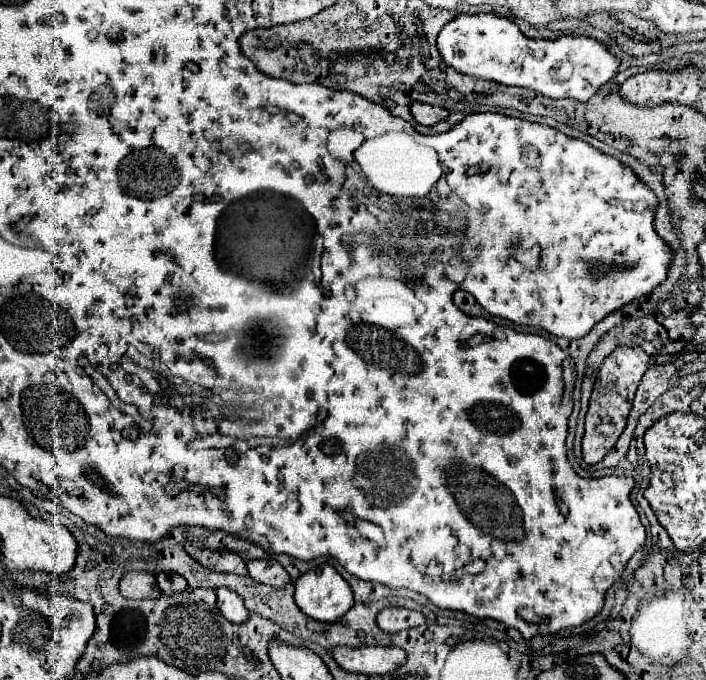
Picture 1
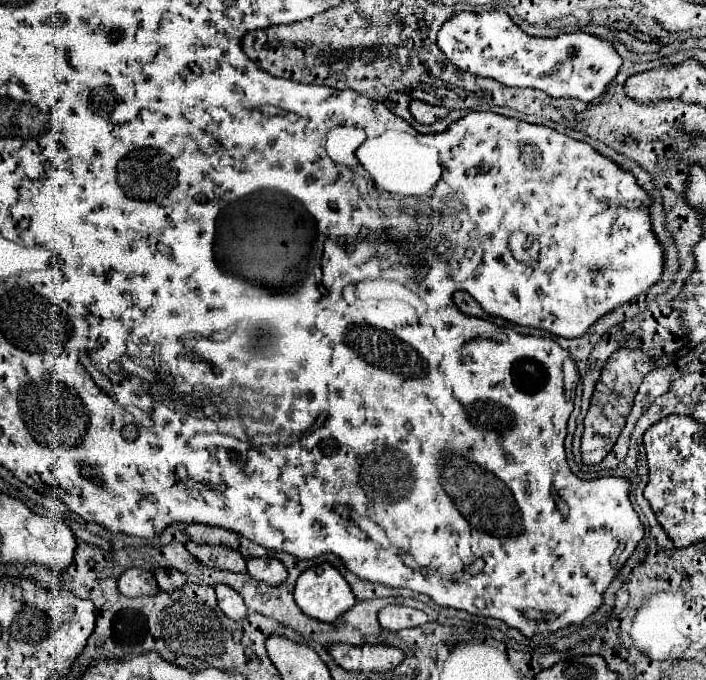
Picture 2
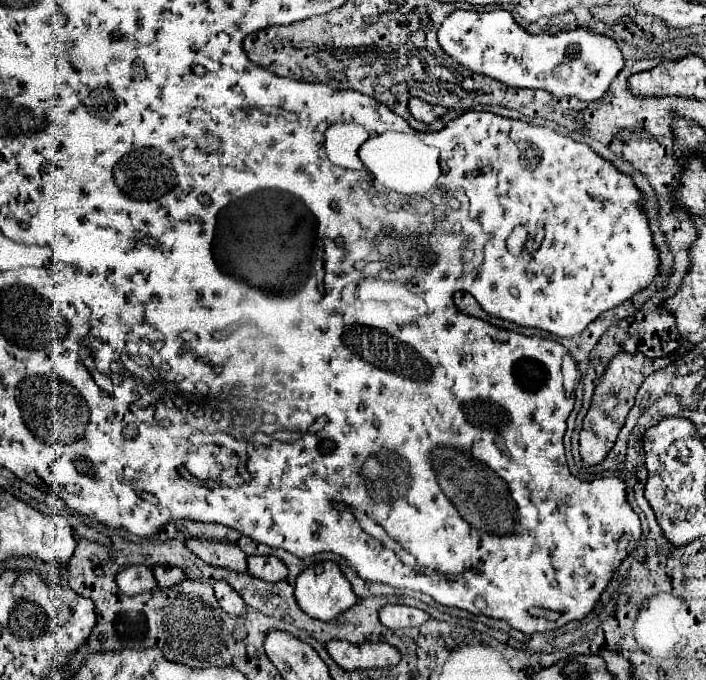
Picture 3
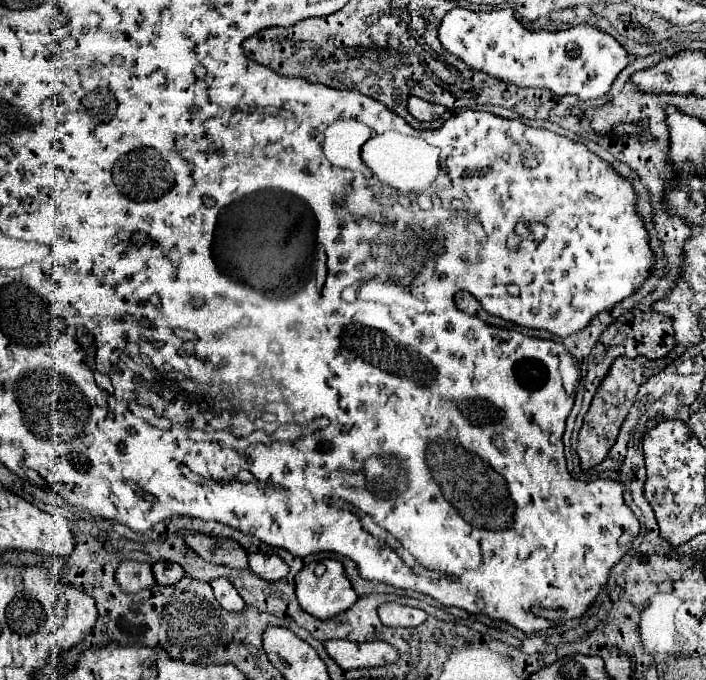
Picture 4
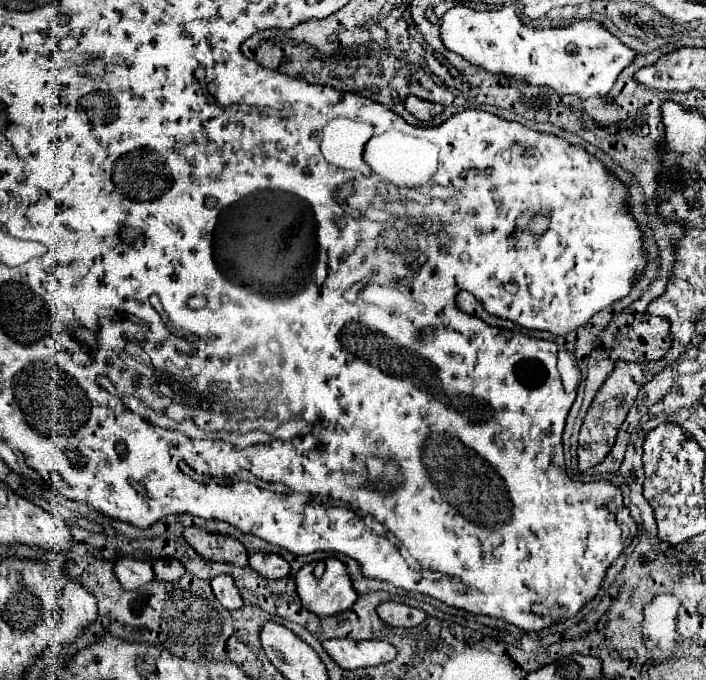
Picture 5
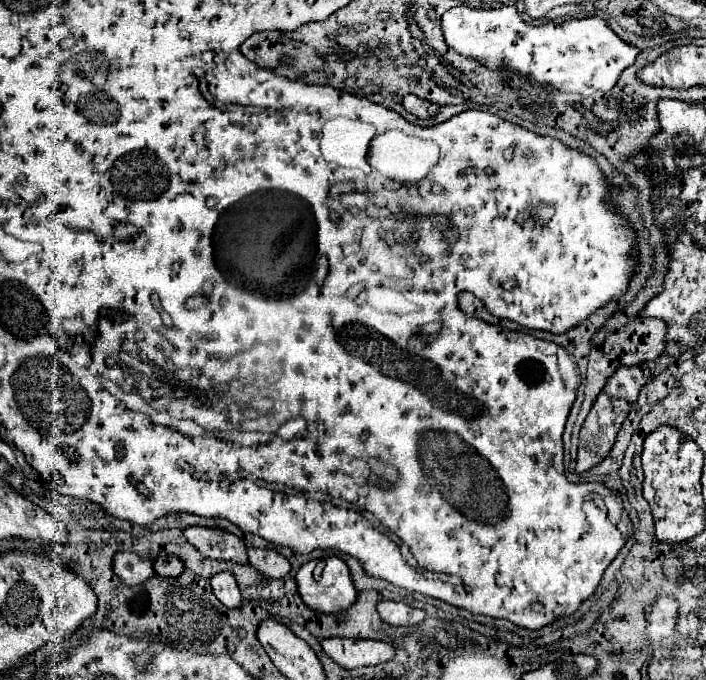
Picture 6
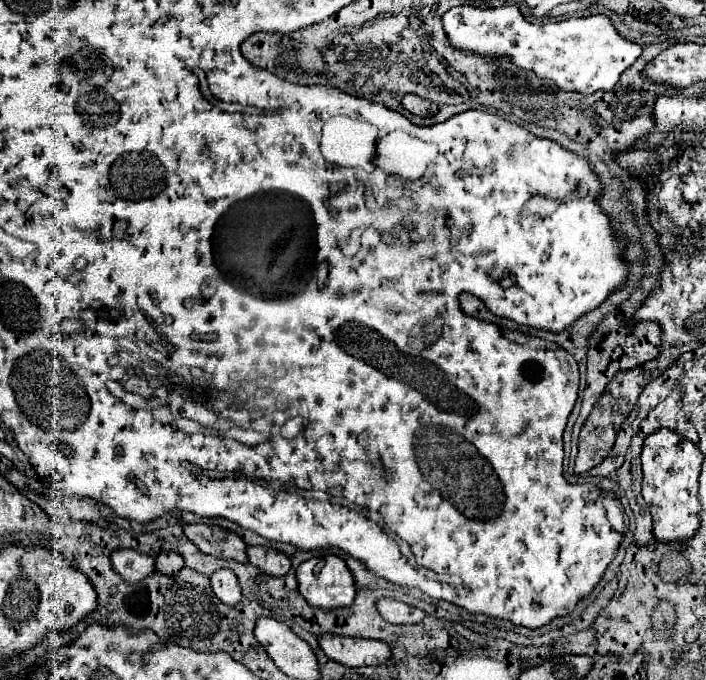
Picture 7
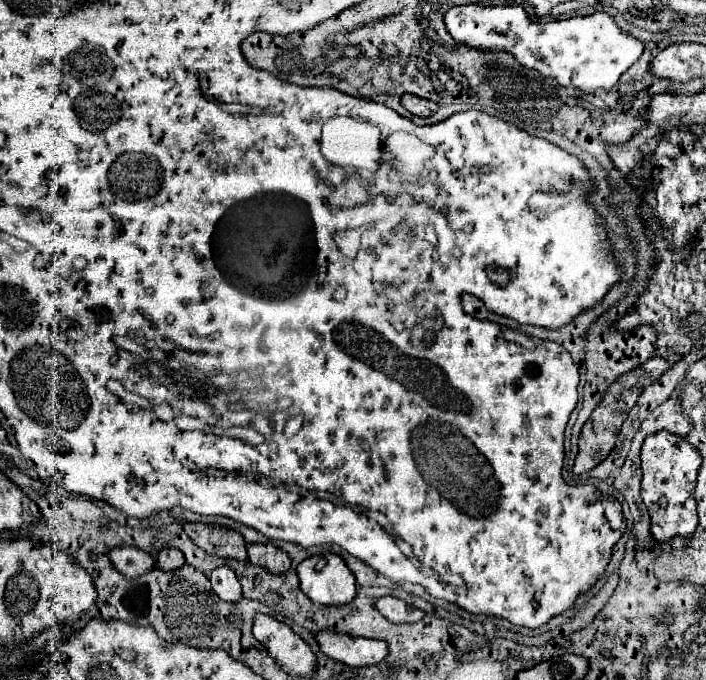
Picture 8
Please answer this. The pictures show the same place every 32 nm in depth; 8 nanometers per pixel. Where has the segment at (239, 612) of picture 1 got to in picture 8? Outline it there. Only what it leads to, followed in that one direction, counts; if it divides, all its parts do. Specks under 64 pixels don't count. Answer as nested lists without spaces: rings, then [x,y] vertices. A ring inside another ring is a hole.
[[[228,566],[214,568],[210,572],[210,582],[212,582],[212,590],[224,602],[238,602],[242,598],[242,588],[240,588],[240,582],[232,568],[228,568]]]

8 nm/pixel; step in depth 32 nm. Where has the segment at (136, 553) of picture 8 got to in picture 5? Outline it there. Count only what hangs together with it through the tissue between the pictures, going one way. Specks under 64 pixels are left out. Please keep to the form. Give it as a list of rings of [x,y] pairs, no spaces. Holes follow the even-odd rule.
[[[120,556],[120,560],[116,560],[114,572],[120,584],[128,590],[136,590],[142,584],[154,580],[152,564],[148,560],[136,560],[134,556]]]

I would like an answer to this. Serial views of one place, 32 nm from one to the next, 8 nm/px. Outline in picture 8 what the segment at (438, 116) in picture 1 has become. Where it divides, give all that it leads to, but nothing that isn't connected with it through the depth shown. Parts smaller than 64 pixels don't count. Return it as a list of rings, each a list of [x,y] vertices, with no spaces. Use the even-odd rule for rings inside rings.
[[[402,94],[400,104],[402,104],[408,112],[412,112],[412,114],[416,114],[416,116],[430,116],[430,114],[434,114],[434,112],[438,110],[438,106],[436,106],[434,102],[424,100],[424,98],[418,98],[418,96],[414,96],[414,94]]]

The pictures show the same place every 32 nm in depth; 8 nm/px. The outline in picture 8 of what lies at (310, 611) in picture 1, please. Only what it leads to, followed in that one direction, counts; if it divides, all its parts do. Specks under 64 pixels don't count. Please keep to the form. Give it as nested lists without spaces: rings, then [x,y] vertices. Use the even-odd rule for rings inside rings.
[[[328,552],[326,554],[328,564],[318,572],[314,570],[316,566],[316,556],[310,556],[298,564],[298,578],[300,578],[300,588],[302,592],[314,602],[314,604],[324,604],[324,606],[334,606],[334,604],[348,604],[356,596],[356,578],[342,560],[342,556]]]

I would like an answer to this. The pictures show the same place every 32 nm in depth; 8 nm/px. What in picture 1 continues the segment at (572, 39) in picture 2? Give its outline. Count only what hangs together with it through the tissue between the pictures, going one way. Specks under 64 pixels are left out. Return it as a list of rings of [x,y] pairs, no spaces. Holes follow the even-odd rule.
[[[458,14],[438,34],[438,50],[446,64],[462,74],[478,76],[504,84],[529,88],[553,99],[570,98],[586,102],[598,94],[598,90],[616,76],[620,60],[610,54],[608,46],[590,36],[560,36],[556,40],[532,40],[526,38],[520,28],[500,14]]]

